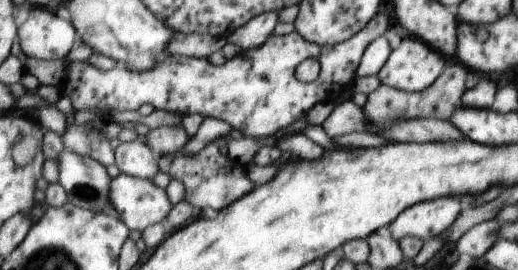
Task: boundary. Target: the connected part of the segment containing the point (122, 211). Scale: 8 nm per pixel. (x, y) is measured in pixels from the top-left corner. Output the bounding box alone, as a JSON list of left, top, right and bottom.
[110,172,175,233]

